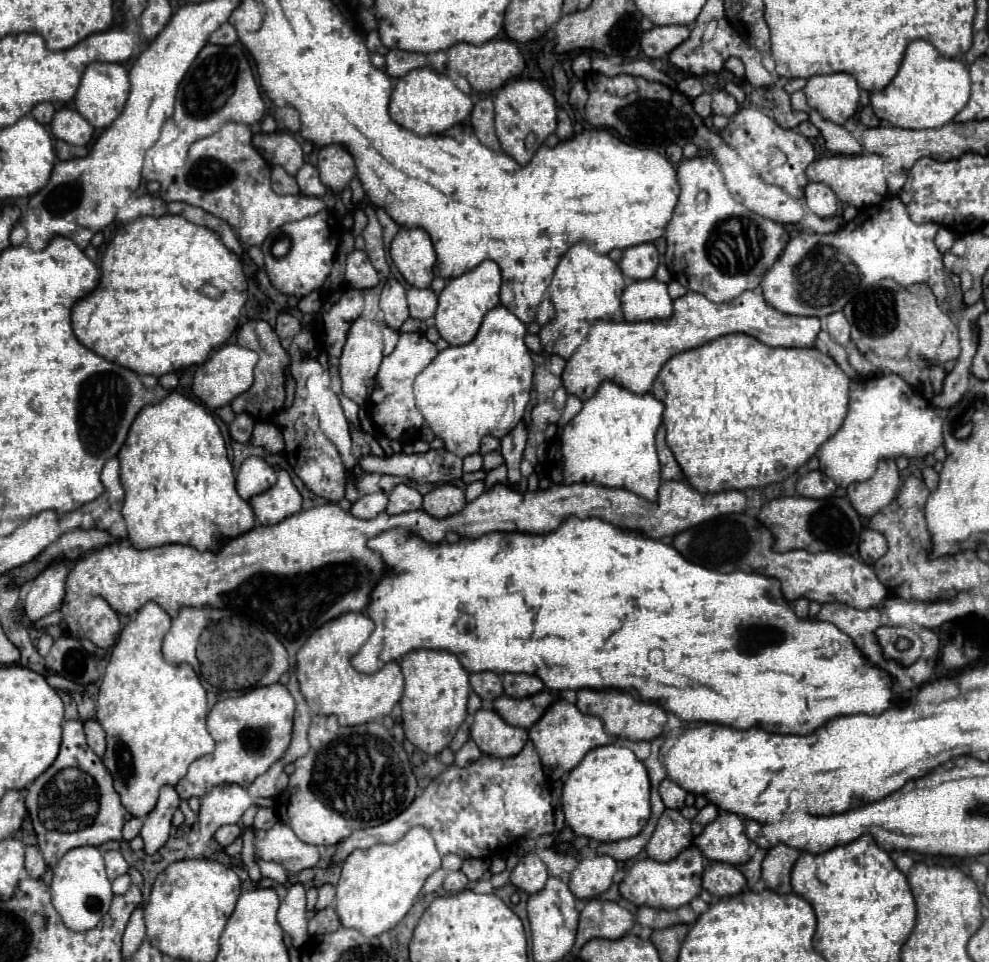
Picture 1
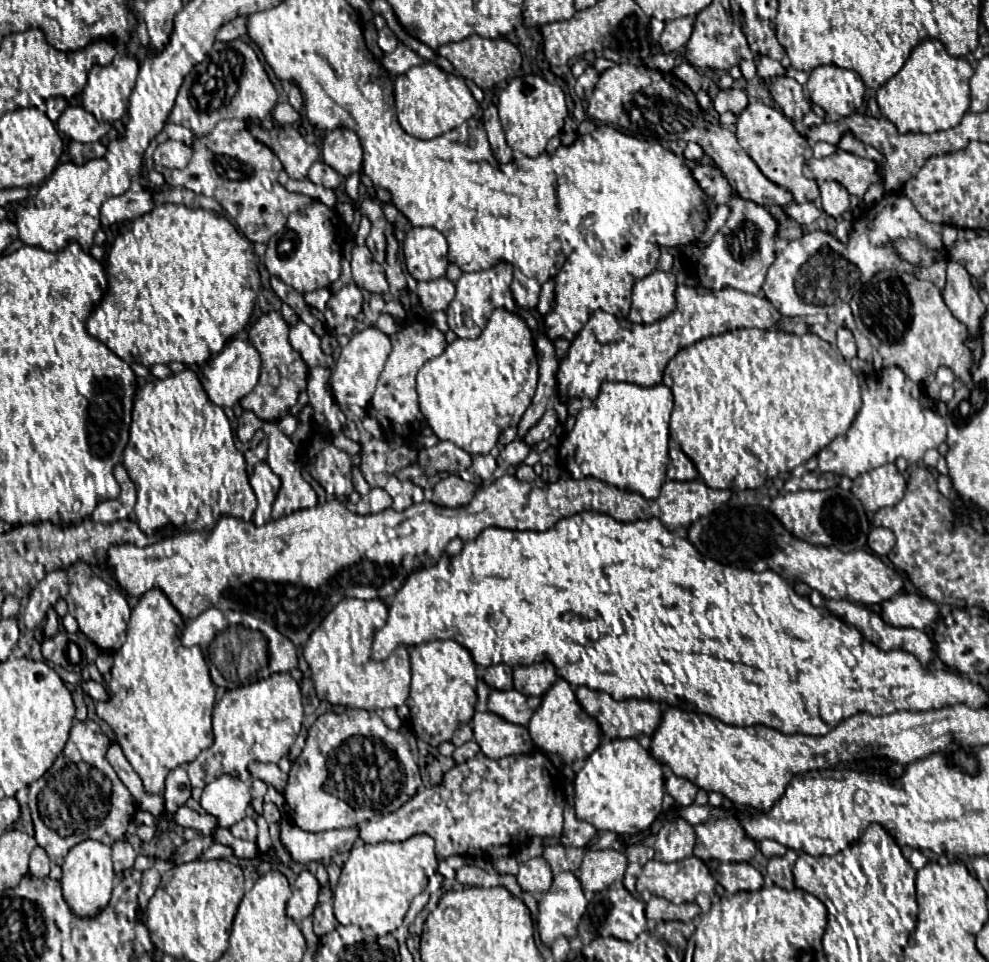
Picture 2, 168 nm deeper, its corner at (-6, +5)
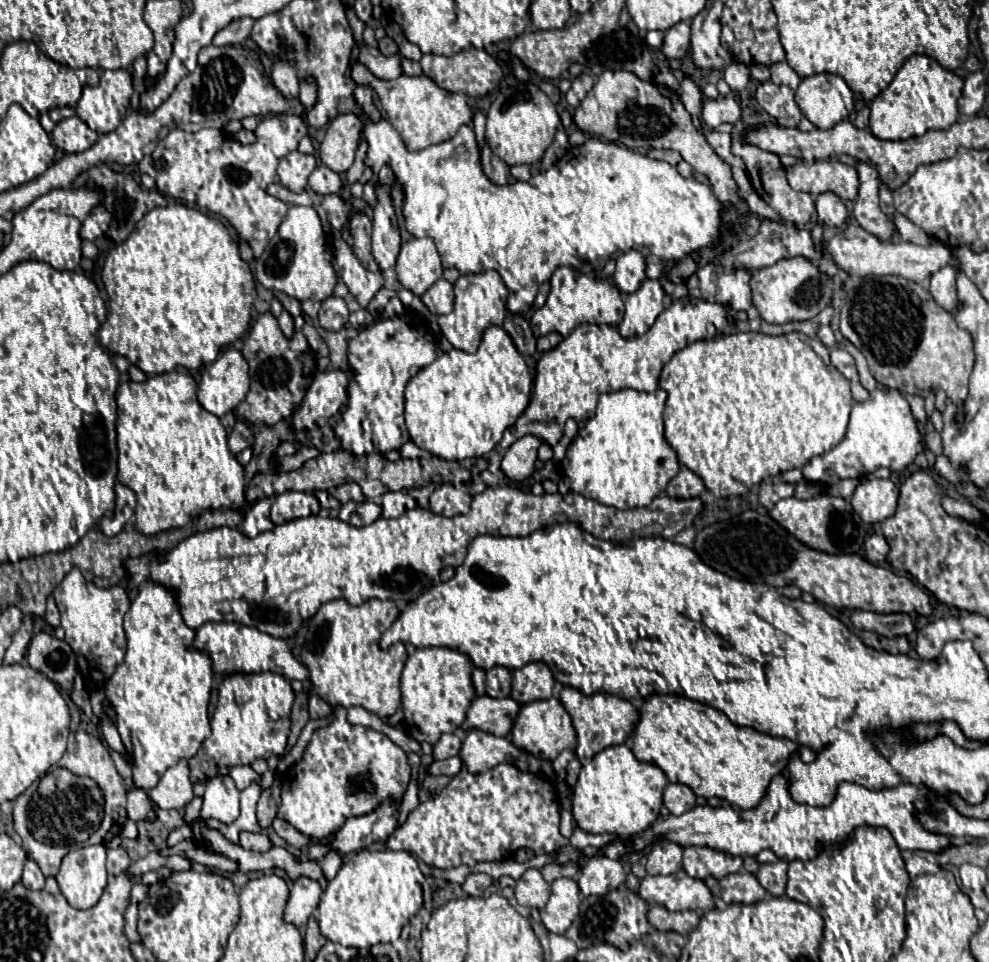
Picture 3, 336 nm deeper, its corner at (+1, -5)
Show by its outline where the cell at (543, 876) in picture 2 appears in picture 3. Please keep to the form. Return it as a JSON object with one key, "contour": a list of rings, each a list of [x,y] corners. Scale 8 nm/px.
{"contour":[[[527,870],[515,886],[515,898],[521,906],[543,908],[551,894],[551,886],[543,880],[539,870]]]}

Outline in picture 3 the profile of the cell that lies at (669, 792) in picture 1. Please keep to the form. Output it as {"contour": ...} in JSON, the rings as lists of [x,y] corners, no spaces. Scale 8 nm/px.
{"contour":[[[667,784],[663,792],[663,804],[673,816],[679,816],[695,808],[695,794],[685,784]]]}

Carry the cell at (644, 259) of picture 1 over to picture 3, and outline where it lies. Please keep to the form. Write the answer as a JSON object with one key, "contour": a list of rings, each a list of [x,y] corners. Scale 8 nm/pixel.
{"contour":[[[631,250],[617,258],[617,270],[613,274],[613,280],[623,292],[635,292],[645,278],[645,258],[641,252]]]}

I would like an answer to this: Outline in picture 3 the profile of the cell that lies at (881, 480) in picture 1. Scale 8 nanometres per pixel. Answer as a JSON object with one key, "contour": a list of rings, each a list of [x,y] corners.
{"contour":[[[871,478],[857,486],[855,494],[851,496],[851,506],[855,512],[859,512],[863,522],[875,524],[895,514],[897,496],[899,488],[891,480]]]}

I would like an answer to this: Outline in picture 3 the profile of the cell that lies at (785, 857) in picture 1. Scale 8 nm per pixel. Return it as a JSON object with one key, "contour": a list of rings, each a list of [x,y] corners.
{"contour":[[[777,860],[773,864],[761,864],[757,870],[757,880],[759,884],[773,896],[783,896],[785,894],[785,884],[787,884],[787,862]]]}

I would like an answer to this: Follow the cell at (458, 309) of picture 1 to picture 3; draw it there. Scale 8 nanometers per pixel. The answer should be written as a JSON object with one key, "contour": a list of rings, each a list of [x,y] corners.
{"contour":[[[483,272],[475,276],[459,276],[459,280],[453,284],[455,286],[455,308],[447,315],[439,316],[437,322],[445,338],[449,340],[455,348],[463,352],[475,352],[481,334],[487,326],[497,324],[501,326],[507,310],[505,310],[505,300],[507,300],[507,286],[503,278],[497,272]]]}

